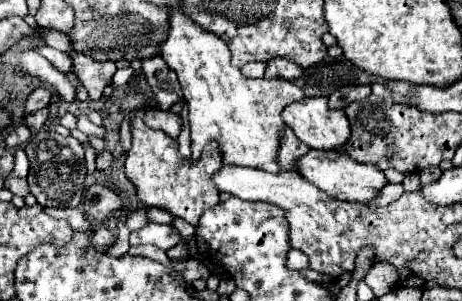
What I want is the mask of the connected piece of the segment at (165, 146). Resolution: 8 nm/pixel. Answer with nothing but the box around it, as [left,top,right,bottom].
[120,92,222,226]

